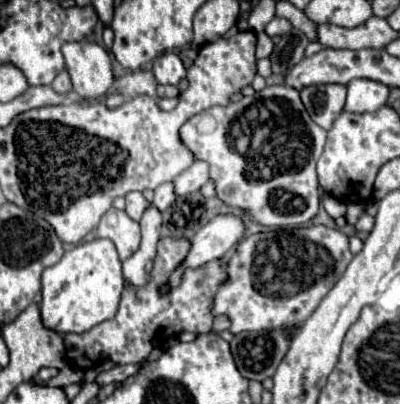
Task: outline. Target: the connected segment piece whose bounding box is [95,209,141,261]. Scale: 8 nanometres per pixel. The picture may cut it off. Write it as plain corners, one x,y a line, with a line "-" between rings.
109,209
97,231
95,231
97,239
111,239
117,247
119,259
125,261
127,257
131,257
141,241
141,233
139,233
139,223
129,219
125,211
117,211
117,209

